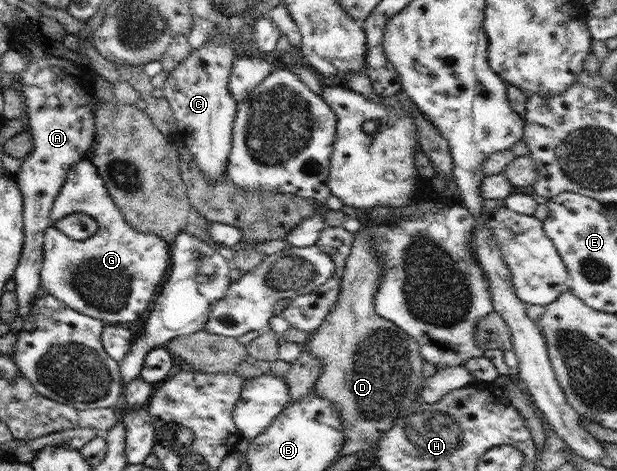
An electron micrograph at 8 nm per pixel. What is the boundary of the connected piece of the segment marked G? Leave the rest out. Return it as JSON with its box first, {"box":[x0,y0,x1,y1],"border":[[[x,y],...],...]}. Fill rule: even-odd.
{"box":[40,157,171,324],"border":[[[89,157],[79,159],[67,172],[50,217],[53,223],[45,230],[40,271],[42,292],[53,295],[79,313],[107,324],[139,319],[160,293],[170,271],[171,246],[167,241],[155,233],[137,231],[125,221]],[[77,212],[90,215],[98,223],[96,233],[83,241],[68,237],[54,225],[58,219]]]}

